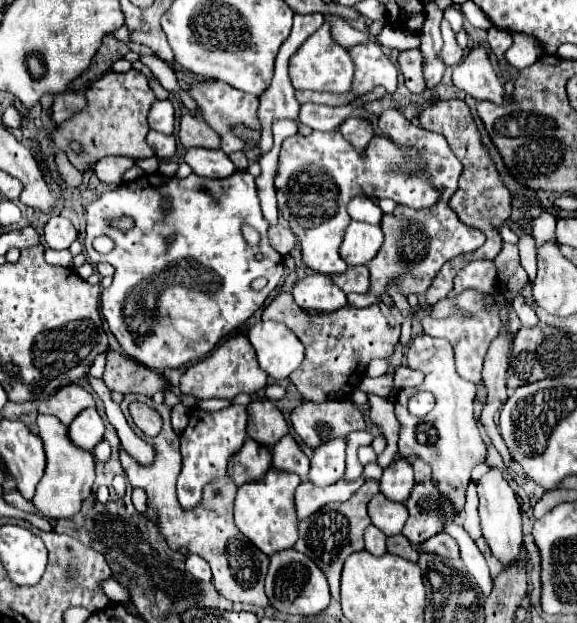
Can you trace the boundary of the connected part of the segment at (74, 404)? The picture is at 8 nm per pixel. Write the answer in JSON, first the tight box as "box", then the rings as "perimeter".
{"box":[40,384,94,424],"perimeter":[[[68,384],[40,404],[40,414],[52,414],[62,424],[70,424],[86,406],[94,406],[92,394],[78,384]]]}

